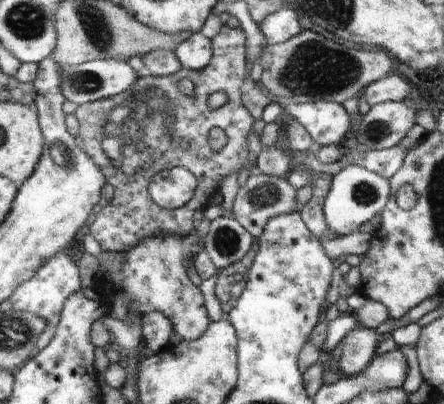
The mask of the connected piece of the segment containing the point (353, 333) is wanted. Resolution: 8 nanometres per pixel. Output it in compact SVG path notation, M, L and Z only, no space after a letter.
M362 325L354 327L342 338L343 353L338 361L339 372L348 377L358 376L372 364L372 360L377 357L378 344L388 337L389 334L378 334L375 329Z

